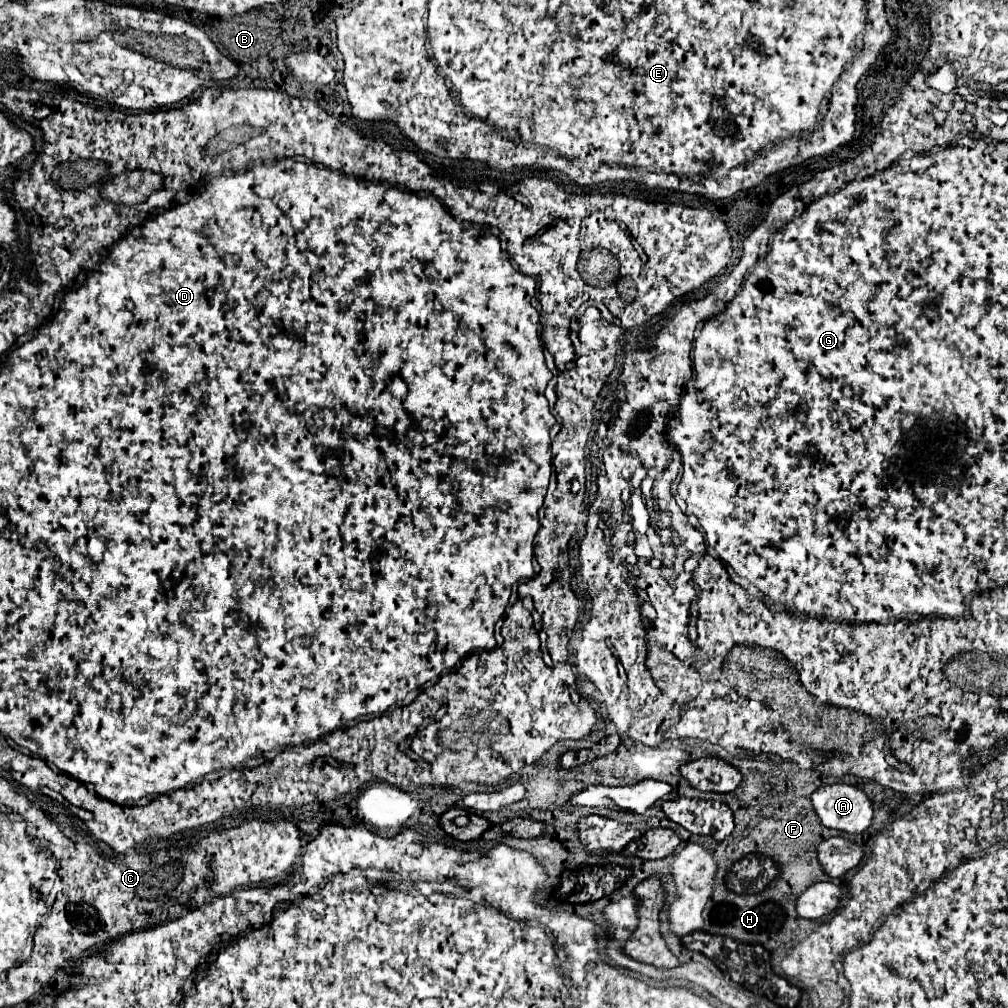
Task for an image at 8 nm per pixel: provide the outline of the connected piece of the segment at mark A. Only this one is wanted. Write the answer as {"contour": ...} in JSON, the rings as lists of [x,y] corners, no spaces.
{"contour":[[[821,786],[809,796],[809,800],[825,828],[833,828],[847,834],[859,834],[871,824],[871,800],[857,786]]]}

